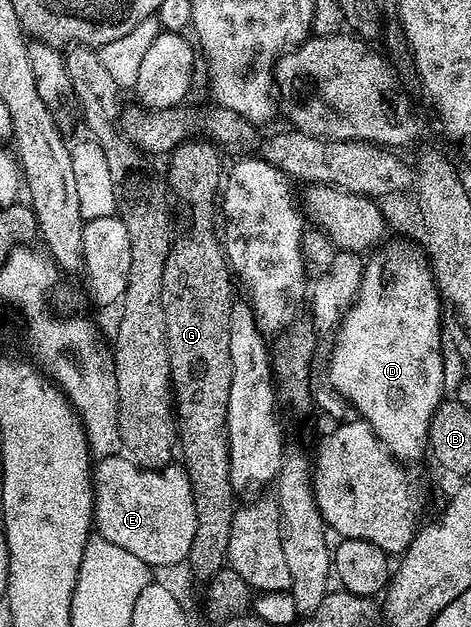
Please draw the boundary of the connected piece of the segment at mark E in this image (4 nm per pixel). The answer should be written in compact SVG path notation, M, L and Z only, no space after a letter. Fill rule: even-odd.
M118 453L98 460L93 488L96 500L93 525L98 536L132 552L152 568L188 560L197 529L197 513L191 476L182 464L172 463L160 470L146 470L132 458Z

